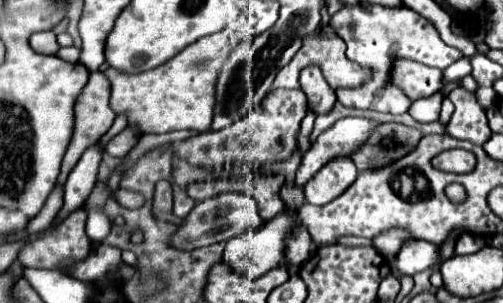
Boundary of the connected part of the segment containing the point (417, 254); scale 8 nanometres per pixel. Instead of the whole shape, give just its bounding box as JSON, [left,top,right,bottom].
[393,239,439,275]

